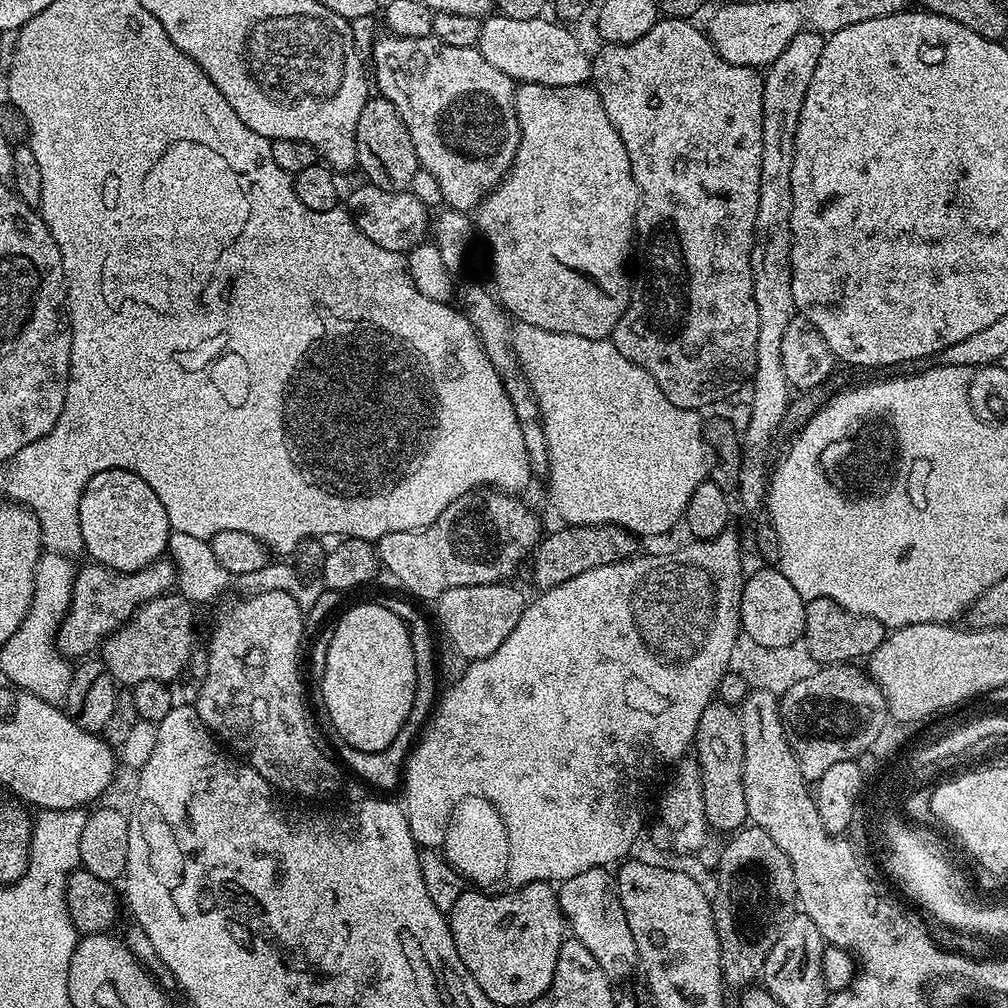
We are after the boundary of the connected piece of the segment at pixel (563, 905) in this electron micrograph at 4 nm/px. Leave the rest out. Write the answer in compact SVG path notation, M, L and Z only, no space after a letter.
M607 867L591 868L582 870L582 874L574 874L574 878L565 880L559 885L558 895L560 909L564 912L564 919L571 935L578 942L582 942L582 946L586 946L590 954L594 954L598 966L602 966L609 980L619 982L626 979L632 971L637 971L638 957L634 946L634 934L630 934L630 922L626 922L626 910L622 910L622 902L616 892L616 881Z

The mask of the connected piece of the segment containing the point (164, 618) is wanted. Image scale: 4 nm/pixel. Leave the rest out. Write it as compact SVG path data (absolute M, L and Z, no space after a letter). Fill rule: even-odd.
M165 594L154 598L140 609L115 634L108 637L102 645L102 659L110 670L117 685L131 686L138 682L153 680L171 685L180 676L180 671L188 664L188 651L192 648L192 610L193 605L179 594Z

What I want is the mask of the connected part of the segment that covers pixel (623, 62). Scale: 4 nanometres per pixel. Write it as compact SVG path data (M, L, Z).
M660 18L657 19L656 25L646 34L642 34L642 38L638 38L638 42L630 42L629 44L604 44L601 52L597 56L591 57L592 74L591 83L596 89L596 93L600 96L602 106L606 110L606 118L610 118L610 122L614 126L614 130L618 130L618 138L622 138L622 142L626 146L626 154L630 158L630 166L634 174L634 182L640 191L641 204L636 208L636 230L634 240L638 245L638 256L640 252L640 264L644 269L640 272L640 284L635 285L632 293L632 302L627 310L622 314L622 318L616 324L616 329L612 331L611 341L616 345L622 354L626 354L626 358L630 358L630 362L634 362L638 366L642 366L642 370L646 370L654 378L654 382L658 382L658 386L662 390L662 394L666 394L666 398L670 398L670 402L679 408L695 408L704 410L707 404L712 404L727 388L735 386L739 380L747 381L752 373L756 370L756 343L758 342L758 306L754 302L754 282L752 281L752 243L754 242L754 229L756 229L756 219L758 218L758 194L760 193L760 179L762 178L762 90L764 89L764 77L755 68L747 68L746 66L734 66L730 62L726 62L714 50L714 46L708 41L707 35L703 31L700 32L695 28L691 19L673 19Z

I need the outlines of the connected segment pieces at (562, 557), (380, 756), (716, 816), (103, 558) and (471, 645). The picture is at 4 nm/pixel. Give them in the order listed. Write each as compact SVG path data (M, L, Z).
M617 524L560 526L557 532L552 532L549 536L547 533L532 553L530 557L532 580L540 590L553 588L562 582L570 582L570 578L578 578L578 574L586 570L594 570L598 566L606 566L637 555L636 543L638 543L636 533Z
M400 600L394 604L394 611L398 618L402 618L408 625L408 633L412 639L414 650L414 662L416 663L416 689L414 690L414 702L402 730L394 738L394 742L384 752L360 752L357 748L348 748L345 751L344 760L365 780L376 788L381 788L381 793L388 794L391 788L399 789L404 775L404 765L408 763L408 754L412 751L422 729L427 725L438 700L438 688L436 692L436 680L438 681L438 648L432 645L432 632L424 621L424 616L415 608L415 603L407 604Z
M713 702L706 706L706 710L702 710L694 741L694 759L700 765L702 800L709 829L716 834L732 834L745 827L749 819L742 782L742 722L739 711L733 705Z
M111 468L102 470L90 478L90 482L84 487L84 493L80 495L80 514L78 517L80 536L84 539L84 552L95 563L104 564L115 572L137 572L148 568L165 555L168 547L170 529L166 518L166 506L158 502L158 494L138 478L128 468Z
M508 582L467 584L446 590L435 600L436 616L440 619L440 628L444 631L445 638L448 639L445 641L456 648L465 660L481 660L494 654L494 650L498 650L498 646L502 646L506 638L510 638L510 630L518 626L518 618L522 618L526 607L526 599L512 586Z

